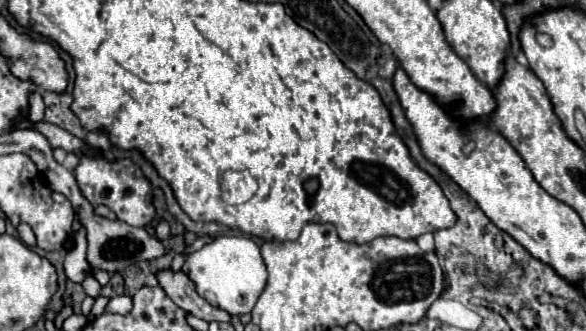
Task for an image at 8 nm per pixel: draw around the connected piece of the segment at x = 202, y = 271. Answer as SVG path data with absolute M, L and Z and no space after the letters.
M216 237L200 251L188 255L182 271L196 283L196 291L210 305L230 315L250 313L268 281L268 271L260 255L260 247L250 237Z

